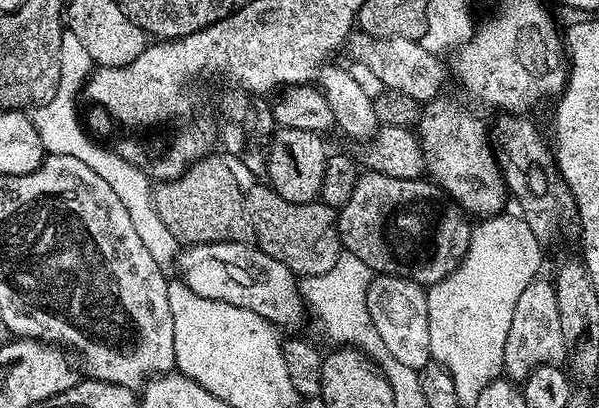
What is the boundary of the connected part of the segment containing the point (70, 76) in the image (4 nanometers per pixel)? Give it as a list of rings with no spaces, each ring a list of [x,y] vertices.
[[[69,29],[63,30],[58,60],[60,61],[60,81],[56,93],[45,103],[35,106],[32,112],[34,128],[36,133],[40,133],[43,148],[52,155],[76,157],[76,161],[84,161],[84,165],[88,165],[92,173],[97,173],[103,181],[108,181],[112,193],[120,197],[120,205],[128,209],[128,217],[132,220],[132,225],[144,249],[148,249],[148,254],[152,256],[152,261],[159,263],[163,269],[169,268],[169,263],[171,266],[180,254],[180,244],[176,237],[172,237],[168,225],[160,221],[160,213],[156,213],[152,181],[140,169],[136,169],[136,165],[124,161],[124,157],[117,155],[109,146],[101,147],[100,144],[93,143],[98,141],[88,134],[80,118],[80,111],[78,115],[78,95],[80,99],[96,64],[92,61],[92,57],[88,57],[88,49],[84,49],[76,33],[72,33]]]

